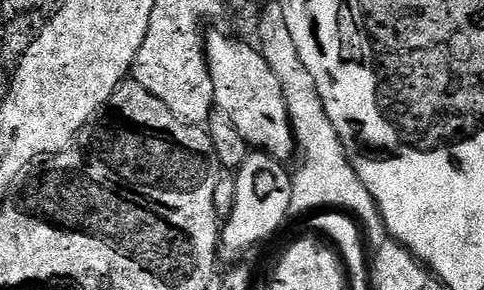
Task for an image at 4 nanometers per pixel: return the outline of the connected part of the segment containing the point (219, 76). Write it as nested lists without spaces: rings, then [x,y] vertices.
[[[209,32],[206,37],[208,65],[216,88],[216,105],[238,127],[249,146],[288,159],[297,148],[292,119],[282,83],[255,44],[243,45],[228,33]]]

